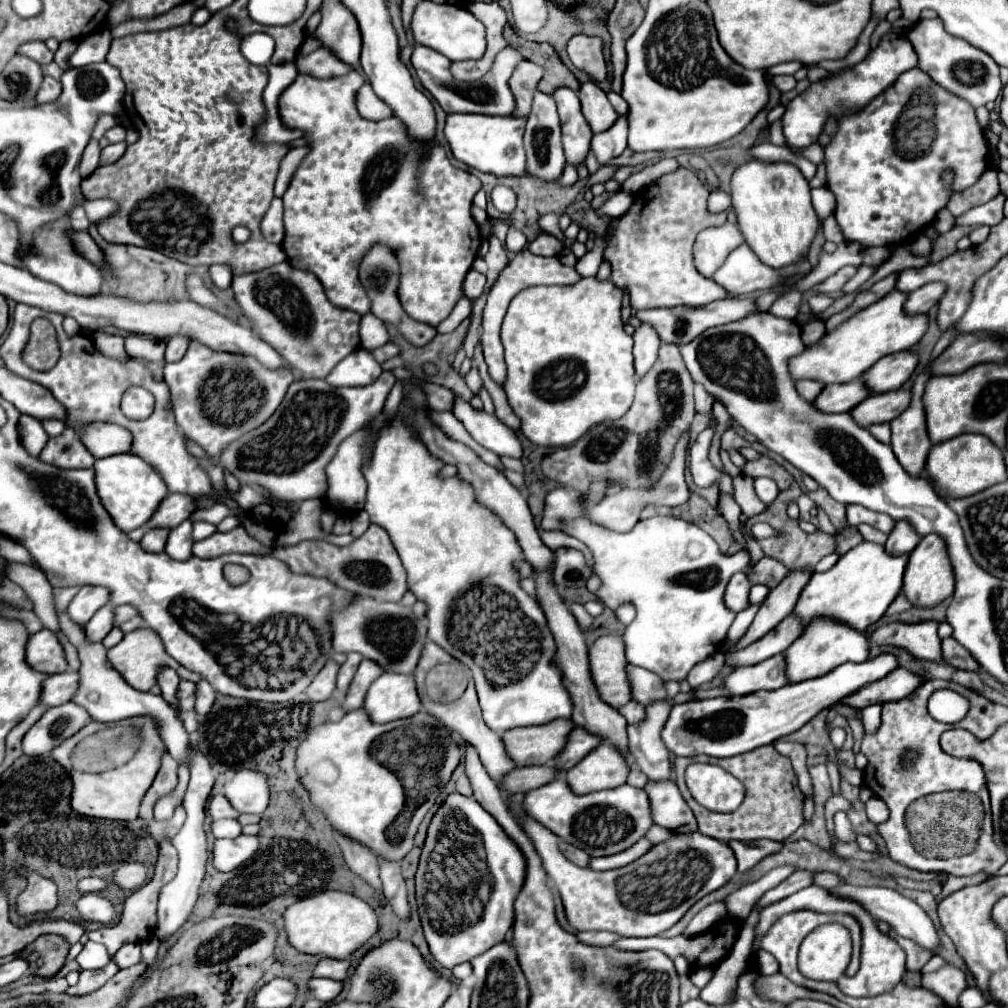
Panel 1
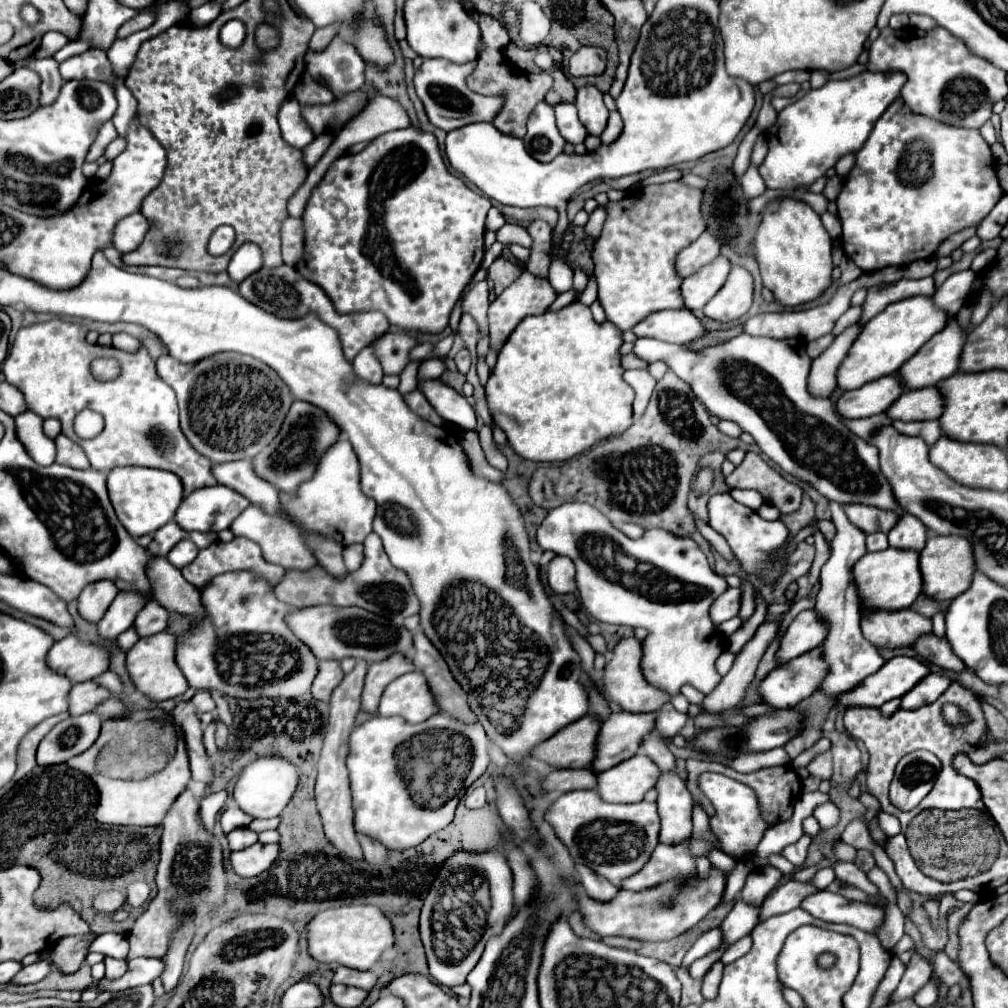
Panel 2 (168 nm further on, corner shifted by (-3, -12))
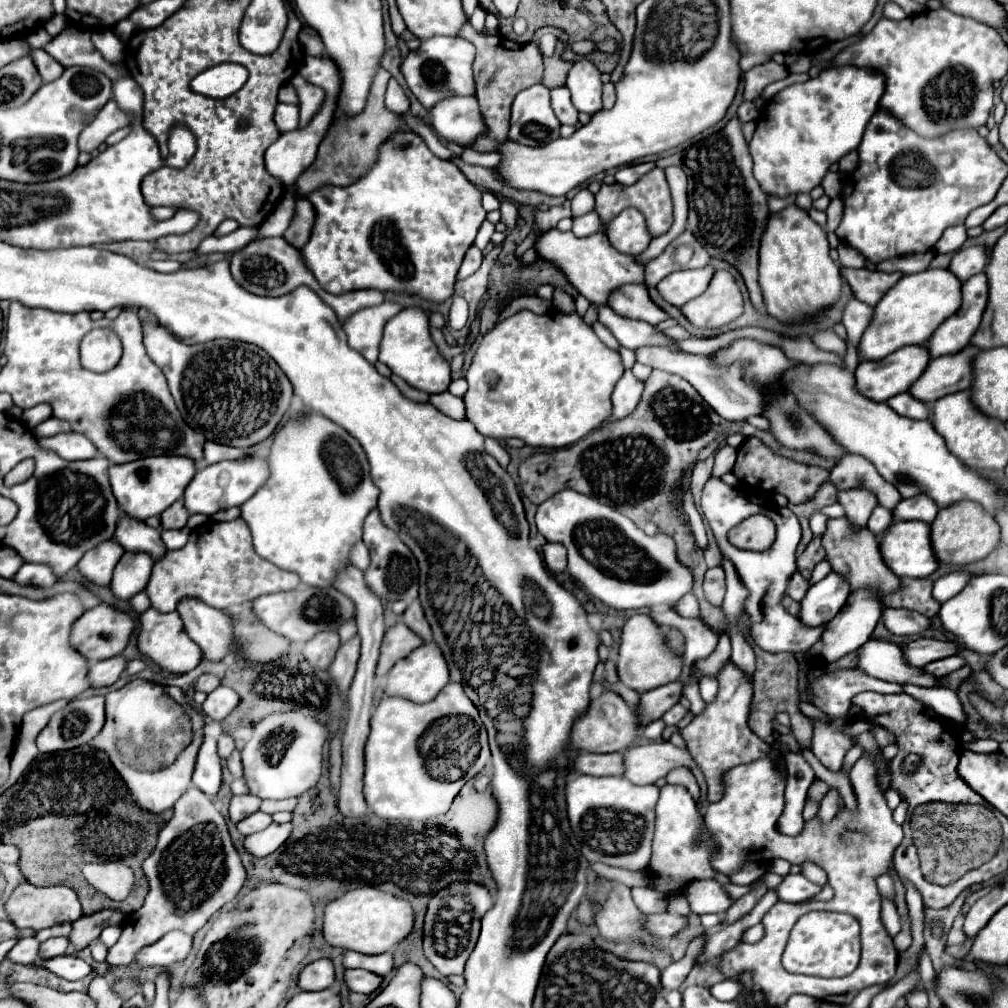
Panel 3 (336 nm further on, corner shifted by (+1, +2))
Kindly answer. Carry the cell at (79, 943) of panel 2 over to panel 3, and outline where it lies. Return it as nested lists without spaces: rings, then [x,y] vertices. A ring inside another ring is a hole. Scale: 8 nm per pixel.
[[[101,910],[91,916],[81,916],[79,920],[73,922],[69,940],[77,950],[81,950],[89,946],[93,940],[97,940],[105,926],[117,926],[123,922],[123,918],[125,914],[121,914],[119,910]]]

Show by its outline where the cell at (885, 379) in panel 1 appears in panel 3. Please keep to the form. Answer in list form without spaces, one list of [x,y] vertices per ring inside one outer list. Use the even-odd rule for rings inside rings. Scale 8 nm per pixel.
[[[985,272],[971,276],[971,280],[963,284],[963,304],[959,312],[945,320],[939,332],[935,332],[927,342],[927,348],[933,358],[955,354],[971,342],[973,332],[979,328],[983,310],[987,308],[987,298],[989,286]]]

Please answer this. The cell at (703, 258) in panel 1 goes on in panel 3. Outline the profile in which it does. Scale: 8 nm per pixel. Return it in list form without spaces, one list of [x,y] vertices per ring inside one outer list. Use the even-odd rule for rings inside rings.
[[[705,266],[699,270],[677,270],[669,276],[665,276],[657,284],[657,290],[663,300],[681,308],[689,300],[693,300],[695,296],[705,292],[707,284],[711,282],[711,276],[713,276],[711,266]]]

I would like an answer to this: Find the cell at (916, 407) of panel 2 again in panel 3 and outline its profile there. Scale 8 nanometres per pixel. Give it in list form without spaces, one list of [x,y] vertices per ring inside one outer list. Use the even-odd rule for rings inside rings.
[[[969,344],[957,354],[939,356],[929,362],[923,376],[909,388],[909,392],[923,402],[935,402],[947,394],[971,388],[973,366],[971,360],[979,354],[979,348]]]

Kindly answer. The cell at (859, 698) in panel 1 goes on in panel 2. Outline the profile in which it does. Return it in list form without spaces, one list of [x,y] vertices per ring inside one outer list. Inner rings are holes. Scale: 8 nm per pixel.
[[[929,674],[927,678],[919,680],[911,690],[909,694],[903,694],[901,698],[901,710],[917,710],[921,706],[927,706],[931,702],[935,702],[943,690],[947,690],[947,686],[951,684],[949,678],[941,676],[941,674]]]

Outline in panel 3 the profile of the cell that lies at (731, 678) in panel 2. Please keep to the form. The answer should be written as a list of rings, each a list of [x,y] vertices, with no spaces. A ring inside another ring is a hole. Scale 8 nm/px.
[[[729,662],[727,668],[723,668],[723,672],[719,674],[719,696],[715,704],[707,704],[707,710],[701,716],[693,718],[691,724],[681,730],[681,736],[689,752],[695,756],[695,762],[701,766],[705,774],[709,802],[717,802],[719,798],[723,798],[725,772],[767,754],[769,744],[765,744],[759,736],[755,736],[747,726],[751,696],[753,696],[753,684],[749,676],[743,676],[743,672],[733,668],[733,664]]]

